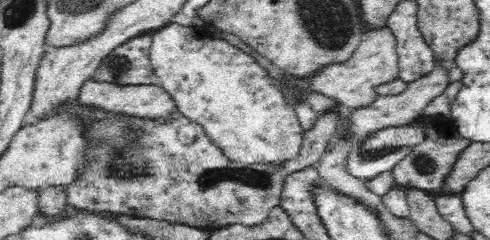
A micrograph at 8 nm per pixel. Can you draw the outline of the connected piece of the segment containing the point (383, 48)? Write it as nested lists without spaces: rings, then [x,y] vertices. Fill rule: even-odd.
[[[387,27],[377,31],[364,31],[361,43],[355,50],[355,53],[345,63],[341,65],[334,65],[327,67],[322,73],[313,81],[309,83],[301,82],[303,85],[309,85],[309,88],[317,90],[335,100],[341,100],[348,109],[354,108],[358,105],[369,103],[375,96],[372,93],[372,87],[378,86],[382,83],[389,83],[397,77],[398,53],[396,52],[397,38],[395,34]]]

